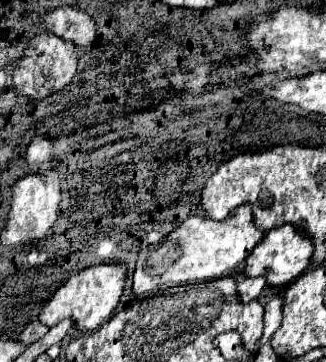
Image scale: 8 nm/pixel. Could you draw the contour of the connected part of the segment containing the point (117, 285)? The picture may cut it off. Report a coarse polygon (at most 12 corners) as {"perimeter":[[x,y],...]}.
{"perimeter":[[123,262],[73,274],[41,310],[49,328],[71,316],[95,330],[117,308]]}

